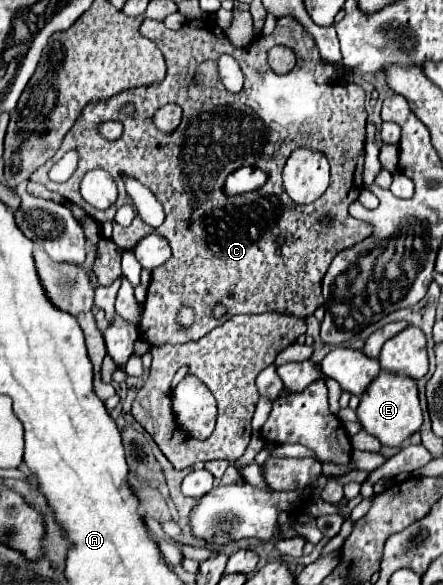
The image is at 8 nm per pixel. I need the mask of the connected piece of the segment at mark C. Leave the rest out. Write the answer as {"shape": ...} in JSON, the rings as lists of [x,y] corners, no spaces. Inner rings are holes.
{"shape":[[[292,16],[278,18],[276,30],[270,36],[252,40],[250,48],[232,46],[224,30],[212,20],[192,20],[174,32],[168,30],[164,22],[144,18],[140,34],[154,40],[162,50],[168,62],[166,80],[158,86],[124,90],[106,102],[90,102],[66,134],[56,156],[40,166],[30,180],[82,206],[94,220],[112,222],[112,240],[122,250],[134,250],[136,244],[152,232],[168,238],[172,258],[164,264],[164,270],[152,272],[144,318],[138,328],[152,346],[200,340],[236,314],[276,312],[296,318],[312,316],[324,302],[320,282],[332,258],[372,234],[370,224],[348,214],[348,206],[356,200],[356,196],[350,194],[362,186],[354,184],[354,176],[358,166],[362,170],[364,164],[368,120],[364,90],[354,82],[342,80],[326,60],[320,58],[318,62],[316,42]],[[278,44],[290,46],[298,56],[296,68],[284,76],[274,74],[266,64],[268,50]],[[220,54],[234,56],[244,72],[244,88],[238,94],[228,92],[220,82],[216,66]],[[126,102],[136,106],[136,116],[124,118],[122,138],[110,142],[96,136],[96,122],[120,120],[120,108]],[[166,102],[176,102],[184,110],[184,118],[172,134],[164,134],[152,126],[152,114]],[[306,146],[326,154],[332,176],[328,192],[324,192],[318,202],[298,206],[282,186],[282,166],[292,150]],[[70,150],[76,150],[80,156],[74,176],[64,184],[50,182],[48,170]],[[240,166],[258,166],[268,174],[268,180],[254,192],[226,196],[222,190],[224,178]],[[92,168],[104,168],[118,184],[118,200],[108,210],[96,210],[80,196],[80,180]],[[120,172],[134,176],[160,200],[166,212],[162,226],[152,228],[144,224],[140,216],[136,216],[128,228],[114,222],[116,210],[132,204],[126,190],[120,190]],[[280,236],[284,238],[282,244],[278,244]],[[278,248],[282,252],[280,258],[276,256]],[[218,304],[226,308],[226,314],[216,320],[214,308]],[[182,308],[194,310],[194,324],[190,328],[178,324]]]}

